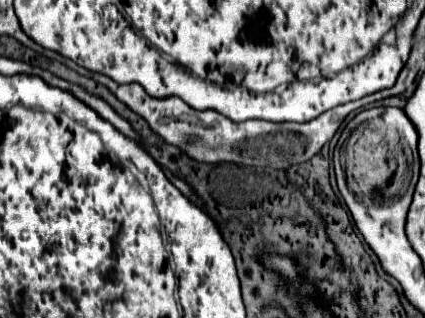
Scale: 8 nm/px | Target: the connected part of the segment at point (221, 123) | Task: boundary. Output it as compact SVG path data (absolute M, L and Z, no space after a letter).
M79 67L79 73L107 85L117 95L117 99L121 99L131 111L141 115L149 123L149 127L157 135L161 135L169 145L183 149L187 155L203 163L229 161L229 163L243 163L243 165L265 165L265 167L275 167L275 169L287 169L289 165L305 163L313 155L317 155L327 141L333 139L333 135L337 133L337 129L341 127L341 123L351 111L379 101L379 93L373 93L359 101L333 107L331 111L307 123L269 123L269 121L233 123L215 111L195 111L187 103L183 103L179 97L153 99L151 95L143 91L139 83L119 85L113 79L107 79L107 75L99 75L83 67Z

